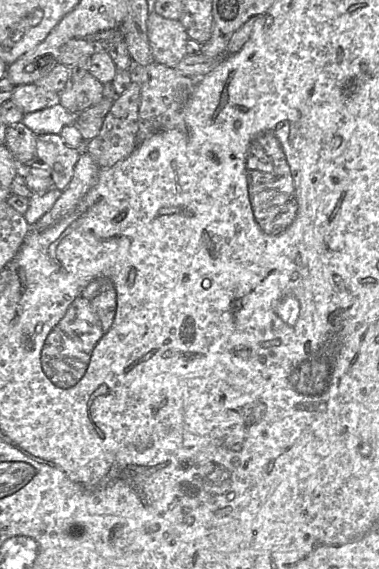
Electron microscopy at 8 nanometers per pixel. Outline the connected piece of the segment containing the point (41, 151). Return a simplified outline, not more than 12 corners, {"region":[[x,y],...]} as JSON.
{"region":[[59,134],[36,138],[36,157],[54,186],[68,186],[79,150]]}

